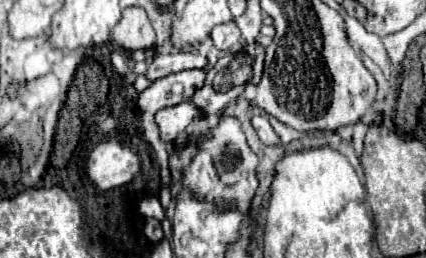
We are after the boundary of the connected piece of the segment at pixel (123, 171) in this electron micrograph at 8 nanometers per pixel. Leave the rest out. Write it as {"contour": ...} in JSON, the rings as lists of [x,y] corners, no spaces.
{"contour":[[[113,138],[99,142],[87,160],[87,176],[101,190],[111,190],[131,182],[139,170],[139,156]]]}

